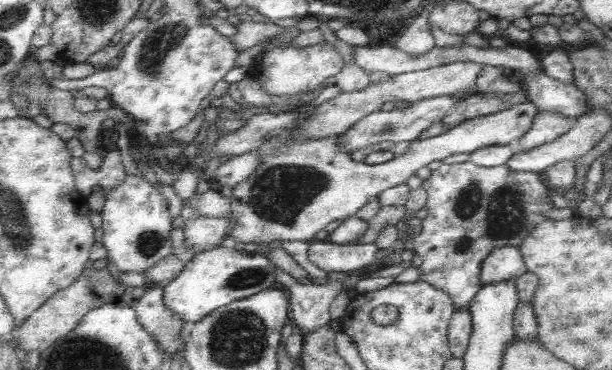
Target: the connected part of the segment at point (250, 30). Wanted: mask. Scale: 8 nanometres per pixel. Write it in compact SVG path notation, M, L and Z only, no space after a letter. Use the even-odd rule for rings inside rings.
M250 19L236 22L238 32L232 36L233 44L239 50L247 50L256 44L278 37L286 31L285 26L276 25L275 23L254 22Z

